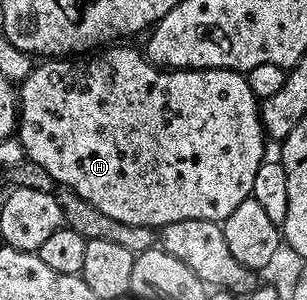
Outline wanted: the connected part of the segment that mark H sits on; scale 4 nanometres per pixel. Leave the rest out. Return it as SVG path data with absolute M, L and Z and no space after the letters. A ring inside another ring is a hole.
M107 45L102 49L96 50L94 53L84 54L82 57L44 58L42 61L36 62L34 66L32 66L31 72L21 80L17 87L17 98L19 101L17 136L21 145L24 146L27 159L30 160L30 162L41 165L41 169L45 169L45 173L49 173L49 177L53 177L58 186L67 187L73 193L77 193L85 201L89 201L89 203L97 209L101 209L101 213L105 213L107 217L113 217L115 221L125 221L125 225L141 225L142 227L161 229L173 221L185 221L186 219L204 219L205 221L213 221L214 223L222 224L223 220L229 217L229 213L233 213L233 209L237 209L237 205L241 205L241 201L251 198L253 177L257 177L257 169L265 162L265 155L263 155L263 139L265 140L265 132L261 118L261 103L260 100L255 98L253 89L249 87L246 74L230 71L229 69L205 69L204 67L196 67L194 69L160 69L147 58L146 54L144 54L140 48L138 51L135 47L115 46L119 45Z

